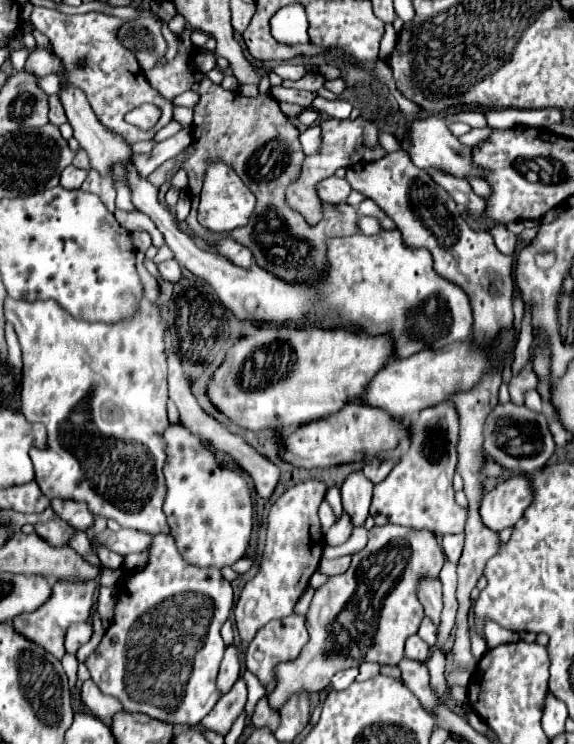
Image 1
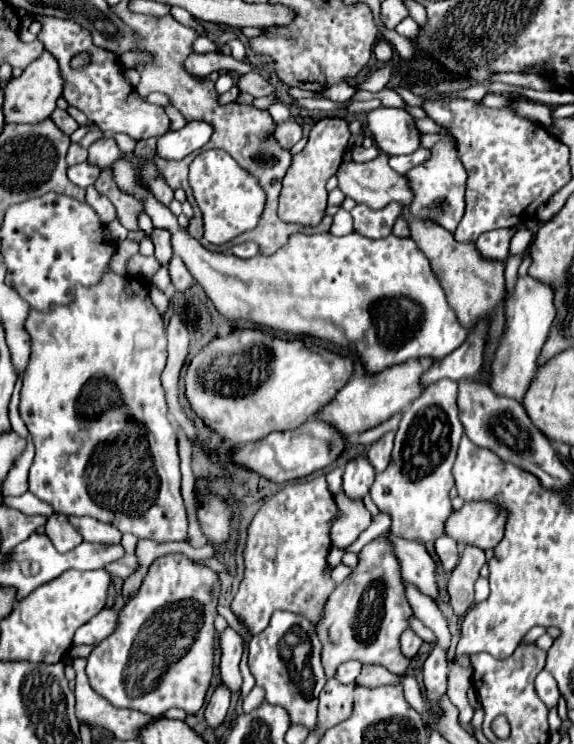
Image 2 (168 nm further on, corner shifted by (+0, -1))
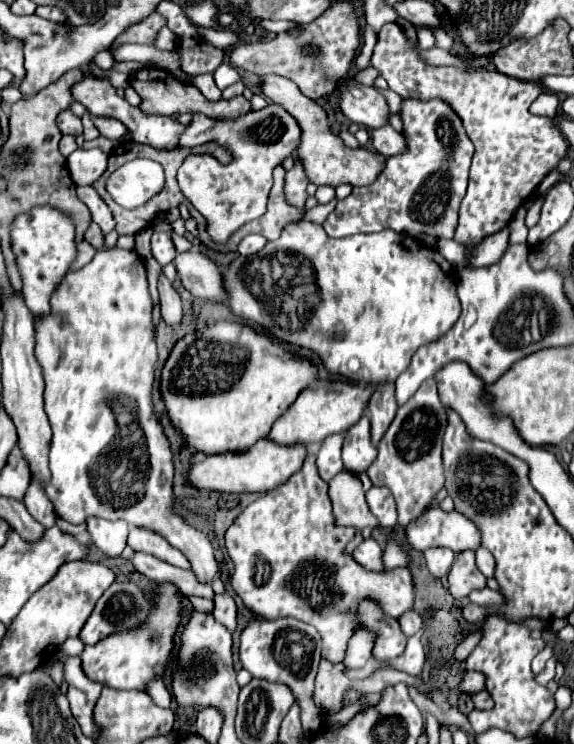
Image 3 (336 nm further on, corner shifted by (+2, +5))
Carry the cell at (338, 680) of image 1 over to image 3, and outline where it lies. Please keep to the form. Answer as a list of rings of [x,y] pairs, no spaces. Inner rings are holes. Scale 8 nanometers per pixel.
[[[367,628],[357,630],[347,646],[345,668],[351,670],[363,666],[373,656],[373,644],[375,644],[375,634],[371,634]]]

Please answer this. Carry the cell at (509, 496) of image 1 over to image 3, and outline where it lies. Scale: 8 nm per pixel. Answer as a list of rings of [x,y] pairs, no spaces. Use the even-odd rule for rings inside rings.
[[[439,506],[429,508],[411,520],[405,526],[405,540],[407,546],[417,552],[425,552],[433,546],[451,548],[453,552],[477,550],[481,546],[479,530],[469,522],[469,518],[457,510],[443,512]]]

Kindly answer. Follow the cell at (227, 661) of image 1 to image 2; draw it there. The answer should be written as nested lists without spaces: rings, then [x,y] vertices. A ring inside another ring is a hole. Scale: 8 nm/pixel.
[[[221,682],[205,708],[205,720],[211,728],[217,728],[223,722],[223,718],[229,710],[229,702],[231,702],[231,690]]]

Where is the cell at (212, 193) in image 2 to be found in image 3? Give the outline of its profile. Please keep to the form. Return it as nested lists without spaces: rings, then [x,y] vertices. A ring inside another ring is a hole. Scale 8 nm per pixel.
[[[273,102],[263,110],[253,110],[239,118],[215,120],[201,114],[193,116],[193,122],[181,134],[179,146],[193,148],[215,142],[229,150],[233,158],[233,162],[223,166],[209,154],[191,154],[185,158],[177,174],[183,196],[205,216],[213,240],[225,242],[239,226],[263,216],[273,186],[273,168],[281,166],[283,160],[297,150],[299,138],[301,128],[297,120],[283,106]]]

